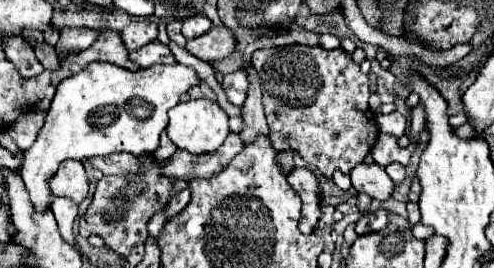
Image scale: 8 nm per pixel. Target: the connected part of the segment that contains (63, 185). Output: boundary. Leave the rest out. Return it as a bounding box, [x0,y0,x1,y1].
[49,160,89,204]

